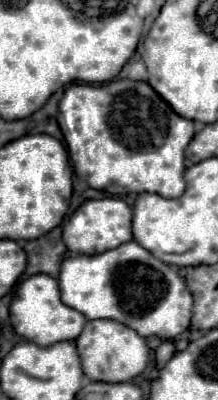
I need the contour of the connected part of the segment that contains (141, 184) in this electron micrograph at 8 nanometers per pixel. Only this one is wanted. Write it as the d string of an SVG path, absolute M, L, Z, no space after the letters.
M113 80L113 82L107 82L103 86L90 86L88 84L72 83L64 92L62 100L59 104L59 118L58 124L63 133L66 145L68 147L68 154L70 161L75 168L75 174L83 180L89 182L91 188L95 190L101 190L105 194L127 194L127 192L153 192L153 194L159 194L163 198L179 198L185 190L185 180L183 180L183 170L185 170L185 148L189 144L189 140L193 138L195 134L195 128L193 128L193 122L191 120L185 120L181 118L179 114L173 112L173 108L153 92L153 88L147 84L147 82L133 82L133 80Z

